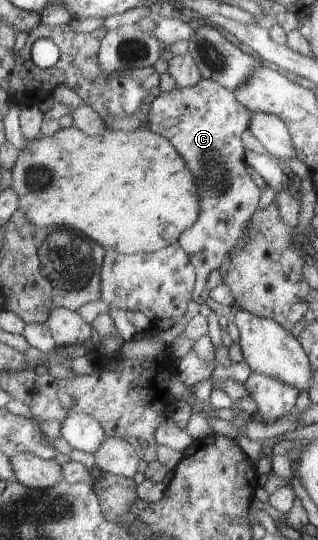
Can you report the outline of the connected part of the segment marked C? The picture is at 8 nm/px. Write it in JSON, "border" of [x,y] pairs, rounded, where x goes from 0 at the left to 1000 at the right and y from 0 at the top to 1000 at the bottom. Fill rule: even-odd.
{"border":[[[638,146],[610,161],[503,170],[472,187],[478,206],[465,239],[544,265],[591,302],[591,313],[616,324],[616,335],[629,337],[629,402],[560,446],[601,472],[616,494],[610,556],[619,557],[645,552],[651,511],[664,502],[689,500],[745,450],[777,439],[796,402],[814,389],[824,346],[814,331],[777,311],[780,278],[764,261],[792,207],[748,187],[739,170],[664,146]]]}

